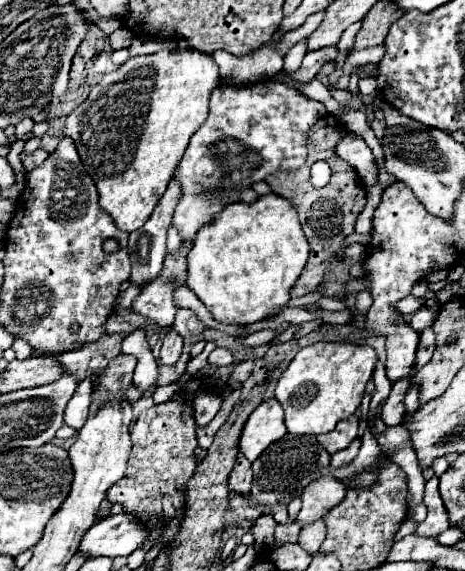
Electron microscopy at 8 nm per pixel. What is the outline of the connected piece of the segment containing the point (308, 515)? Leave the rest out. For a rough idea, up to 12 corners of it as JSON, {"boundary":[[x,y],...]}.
{"boundary":[[331,475],[309,483],[297,525],[325,517],[343,499],[345,485]]}

